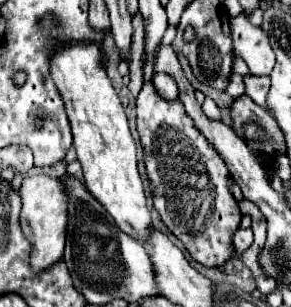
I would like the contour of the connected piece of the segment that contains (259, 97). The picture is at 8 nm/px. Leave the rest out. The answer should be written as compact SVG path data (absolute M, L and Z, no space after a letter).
M244 77L244 83L246 83L246 95L250 95L258 105L266 109L266 95L268 95L268 85L270 85L270 79L268 77Z

